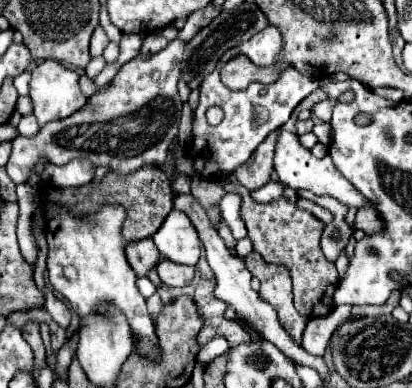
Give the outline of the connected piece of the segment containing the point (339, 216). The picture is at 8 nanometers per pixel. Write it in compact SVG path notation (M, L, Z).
M301 190L299 196L303 196L303 198L329 209L333 214L333 221L331 224L327 224L325 230L323 230L321 248L323 248L323 254L325 254L331 262L335 262L337 256L339 256L339 252L347 246L347 242L349 242L349 238L351 238L351 227L345 222L345 214L347 214L349 208L335 198L318 196L308 190Z

